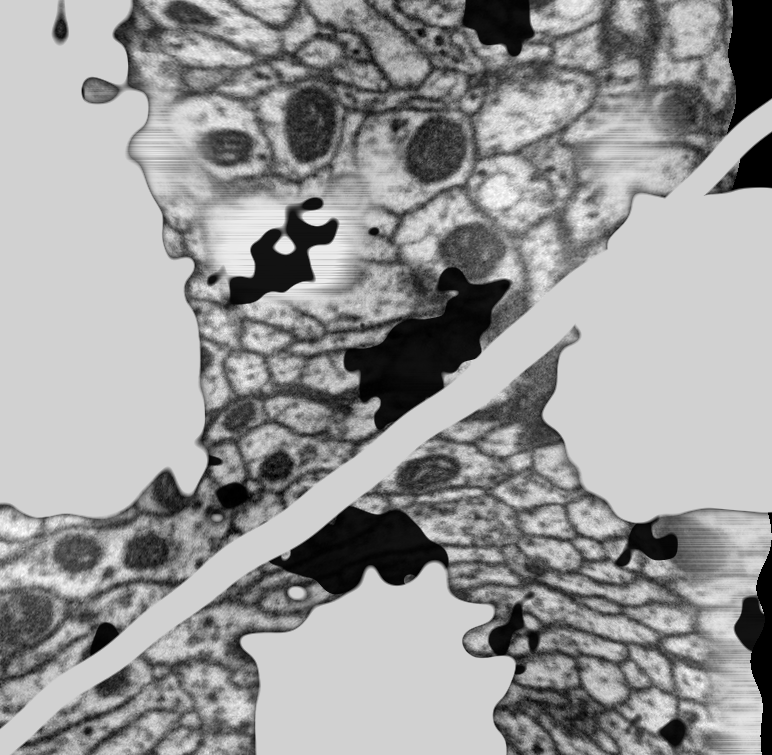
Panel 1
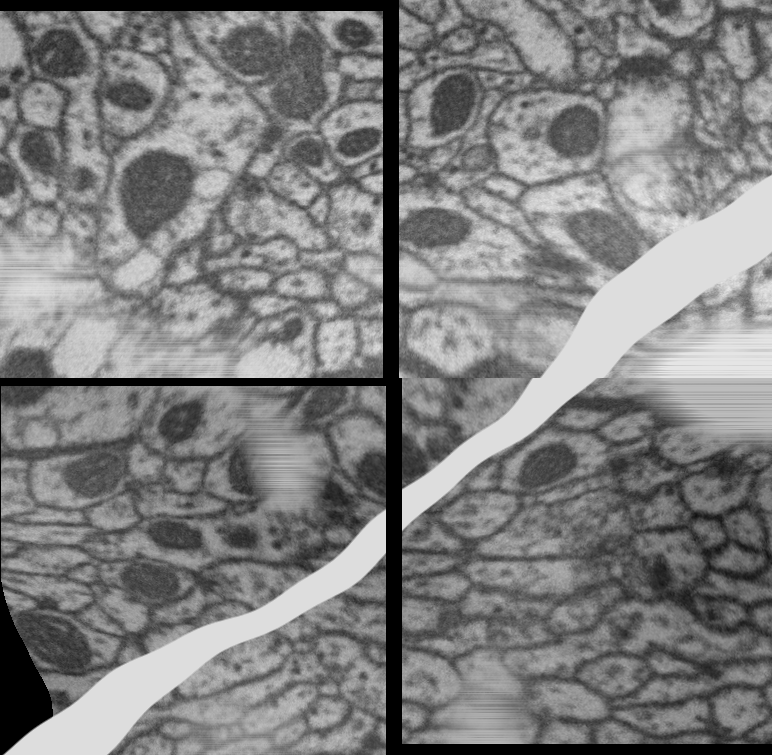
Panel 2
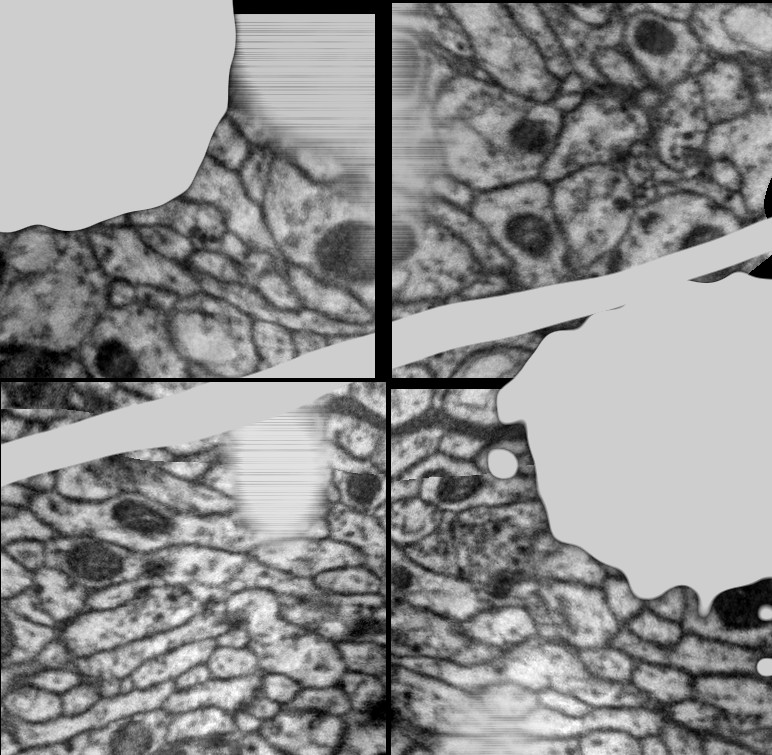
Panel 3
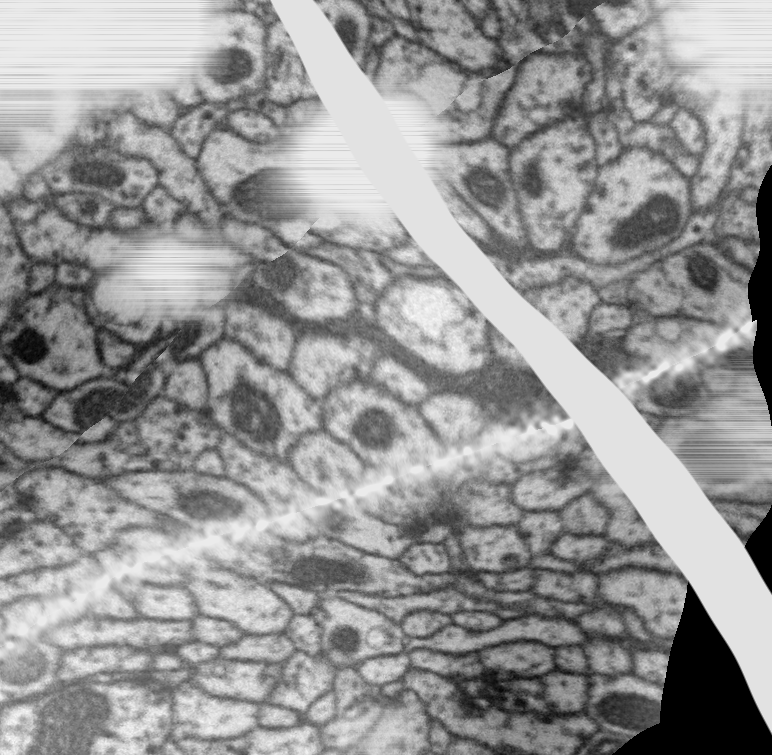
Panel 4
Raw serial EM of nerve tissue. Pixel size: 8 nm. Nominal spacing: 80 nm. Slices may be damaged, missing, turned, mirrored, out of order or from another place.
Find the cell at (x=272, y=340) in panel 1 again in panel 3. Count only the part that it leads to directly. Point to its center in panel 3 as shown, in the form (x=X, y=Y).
(x=275, y=289)

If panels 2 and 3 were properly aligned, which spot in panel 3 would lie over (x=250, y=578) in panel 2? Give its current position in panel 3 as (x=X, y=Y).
(x=208, y=564)

